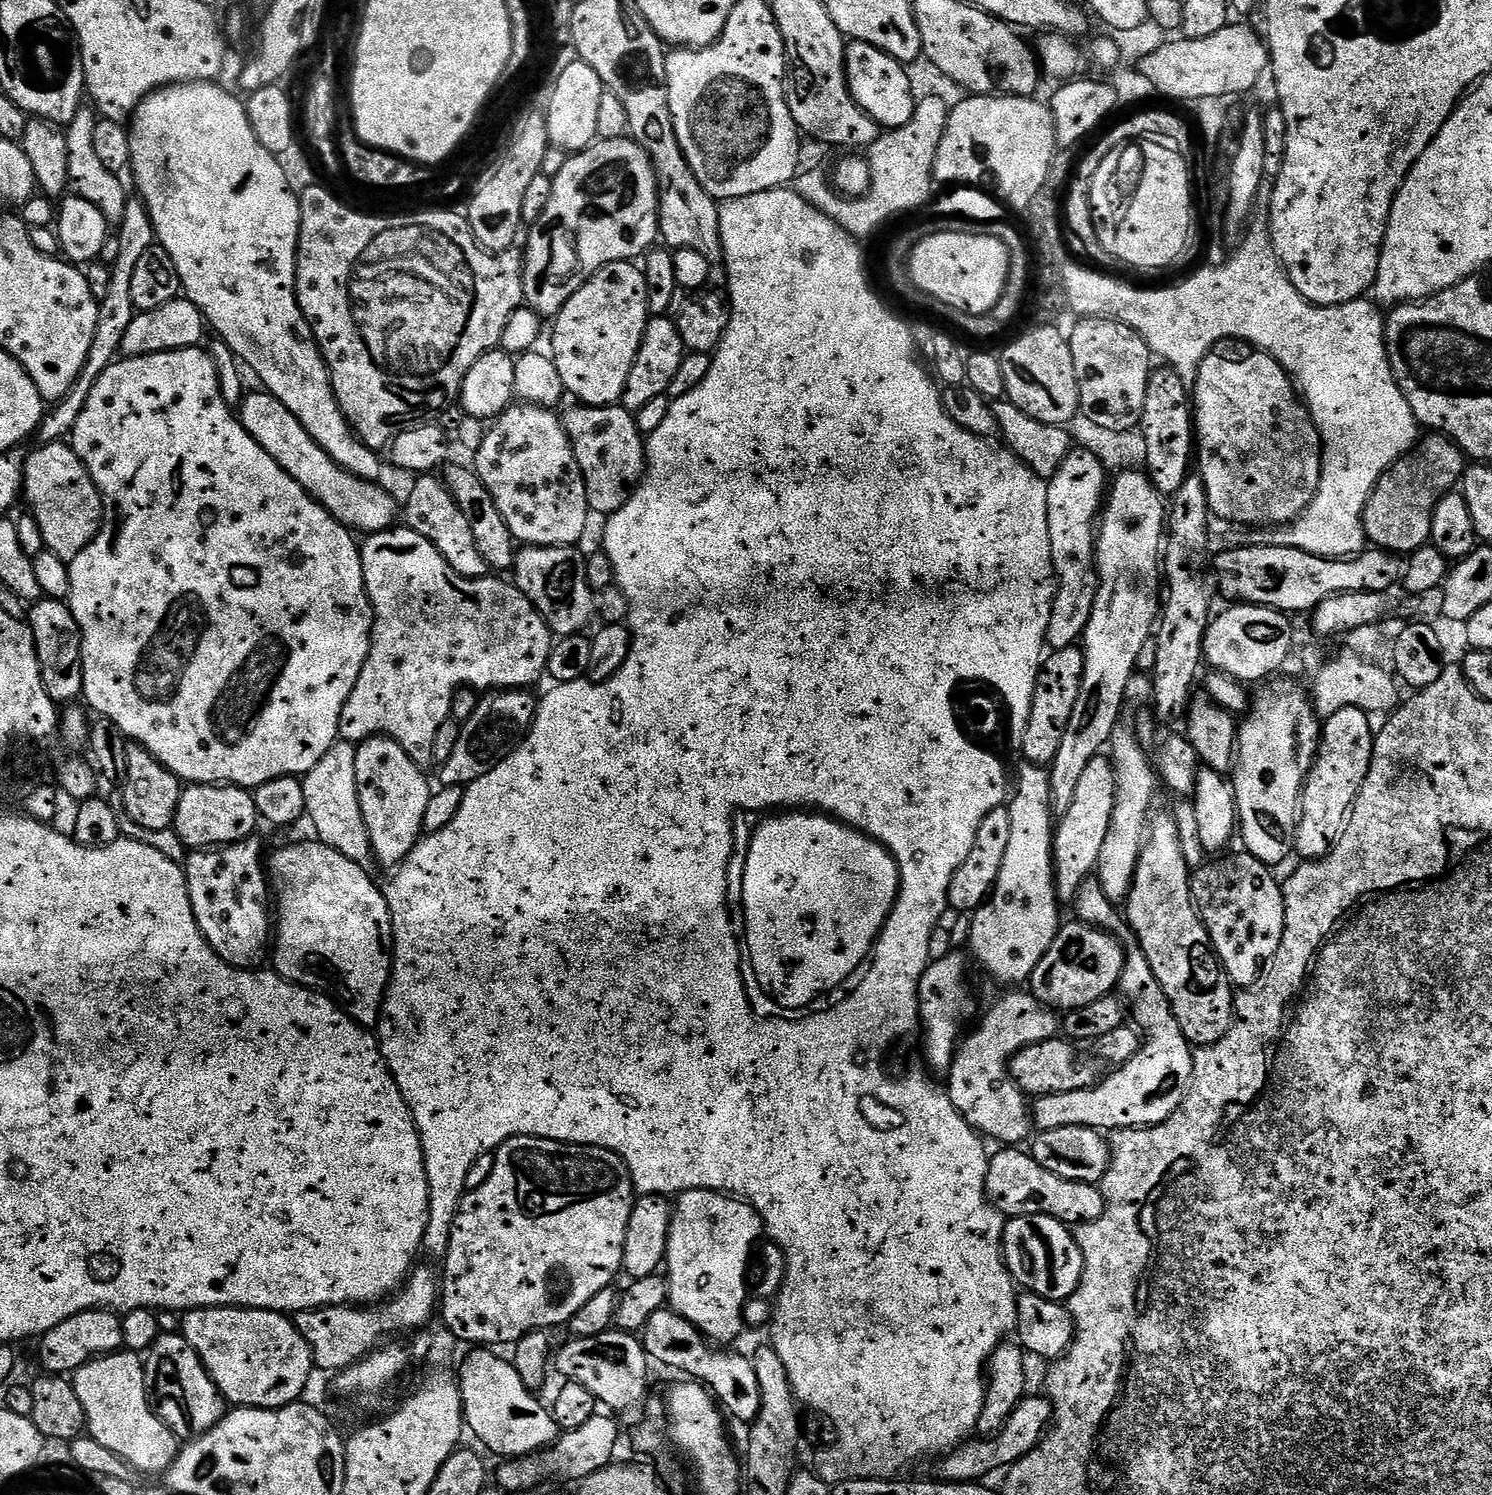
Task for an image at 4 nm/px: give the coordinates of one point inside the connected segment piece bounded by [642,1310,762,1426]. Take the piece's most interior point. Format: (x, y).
(668, 1338)

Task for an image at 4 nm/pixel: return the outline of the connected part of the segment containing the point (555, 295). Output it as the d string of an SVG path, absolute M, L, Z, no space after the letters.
M631 138L623 140L597 139L584 151L569 155L566 166L562 166L561 172L552 177L550 202L546 202L546 210L542 210L542 218L538 218L538 222L531 225L527 232L528 245L523 245L522 248L524 258L524 299L527 307L540 315L541 318L554 318L562 310L562 306L566 306L566 302L570 302L570 298L574 298L574 294L578 289L595 272L614 262L635 261L637 258L643 257L657 243L660 234L660 187L656 181L656 171L652 165L652 160L646 154L646 150L642 150L642 146Z

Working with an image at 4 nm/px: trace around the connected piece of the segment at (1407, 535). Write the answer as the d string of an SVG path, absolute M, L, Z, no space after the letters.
M1428 434L1397 464L1391 464L1376 483L1364 511L1364 535L1369 545L1391 554L1411 554L1432 539L1434 510L1447 492L1461 483L1464 451L1443 434Z

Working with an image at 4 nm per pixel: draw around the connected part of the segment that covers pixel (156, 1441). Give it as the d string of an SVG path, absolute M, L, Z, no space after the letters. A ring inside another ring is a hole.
M121 1350L111 1352L109 1356L99 1356L77 1370L74 1383L78 1402L82 1402L82 1410L86 1410L87 1435L102 1442L106 1450L114 1450L114 1454L137 1473L167 1473L182 1444L160 1421L150 1399L150 1376L145 1361L137 1353Z

